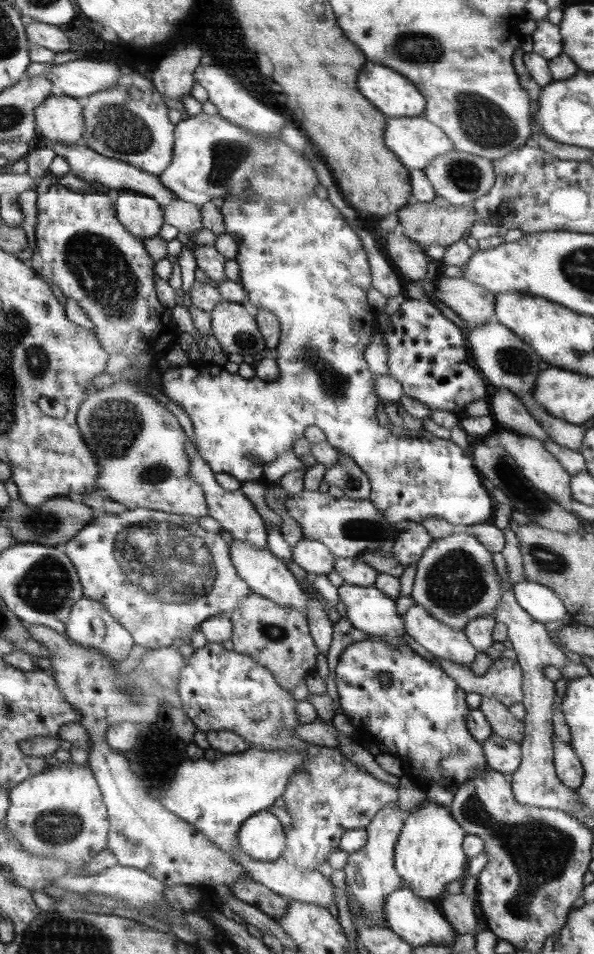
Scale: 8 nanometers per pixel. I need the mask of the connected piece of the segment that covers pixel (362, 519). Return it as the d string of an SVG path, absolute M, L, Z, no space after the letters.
M303 489L298 494L285 492L285 507L287 513L298 522L303 537L306 540L322 542L335 558L359 558L363 552L384 547L386 542L396 542L396 538L405 528L405 524L398 524L396 528L390 526L387 518L369 498L364 500L354 500L346 496L335 498L328 493L320 493L319 490Z

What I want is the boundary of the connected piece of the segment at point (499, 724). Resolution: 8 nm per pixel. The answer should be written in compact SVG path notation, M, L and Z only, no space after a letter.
M482 697L479 709L485 714L494 733L518 744L522 742L525 735L525 724L518 721L502 701Z

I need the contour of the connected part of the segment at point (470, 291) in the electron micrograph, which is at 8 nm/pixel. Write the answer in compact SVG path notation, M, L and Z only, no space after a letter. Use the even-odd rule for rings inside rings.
M436 276L436 294L470 326L482 326L495 314L495 295L464 277Z

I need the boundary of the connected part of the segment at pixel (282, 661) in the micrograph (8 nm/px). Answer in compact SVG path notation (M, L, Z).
M253 593L242 603L240 608L232 612L231 621L233 624L231 638L234 644L233 650L245 656L250 656L262 668L269 669L273 676L277 678L277 681L281 683L282 688L292 692L299 682L316 670L319 648L313 639L306 613L298 612L298 610L288 608L288 606L281 606L272 600L268 600L268 598Z

